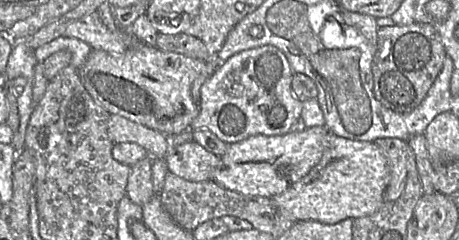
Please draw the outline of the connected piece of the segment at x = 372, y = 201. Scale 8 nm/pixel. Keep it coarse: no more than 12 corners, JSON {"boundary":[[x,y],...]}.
{"boundary":[[328,133],[320,162],[272,200],[292,221],[376,213],[388,181],[375,143]]}

